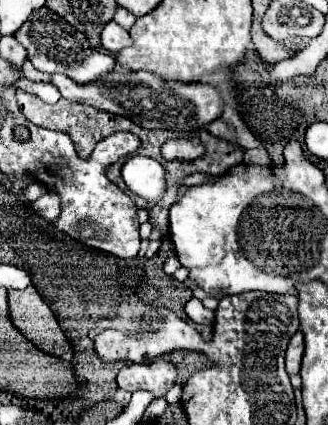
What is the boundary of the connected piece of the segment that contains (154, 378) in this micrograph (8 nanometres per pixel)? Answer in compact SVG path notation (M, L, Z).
M155 359L153 363L139 363L139 365L125 365L119 375L117 383L121 389L133 393L139 389L153 391L155 397L163 397L167 389L175 383L175 365L165 359Z

